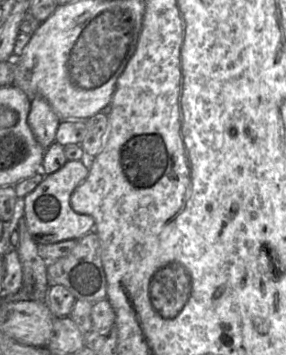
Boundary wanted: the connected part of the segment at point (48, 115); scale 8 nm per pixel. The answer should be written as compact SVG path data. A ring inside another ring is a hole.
M37 97L32 99L27 121L35 139L46 151L55 141L60 118L46 100Z

